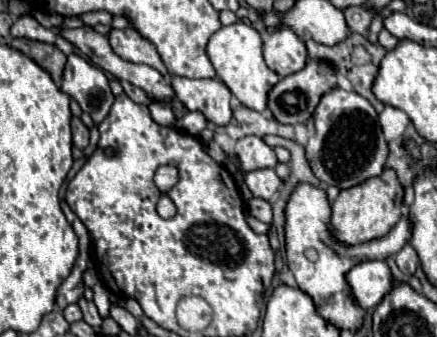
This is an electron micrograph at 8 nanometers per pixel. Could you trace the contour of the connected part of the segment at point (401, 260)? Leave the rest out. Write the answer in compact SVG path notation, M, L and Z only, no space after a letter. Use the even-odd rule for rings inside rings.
M407 242L407 244L395 254L395 262L397 262L397 266L401 268L403 274L413 276L415 270L417 270L417 266L419 266L419 256L417 256L415 248Z

